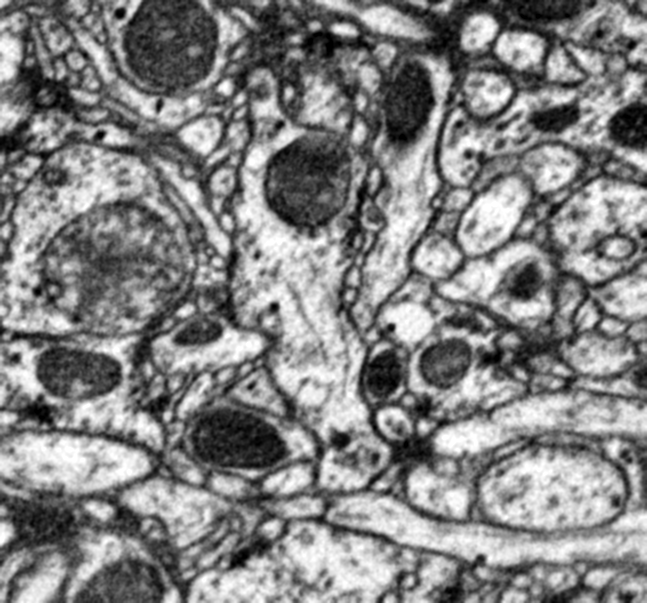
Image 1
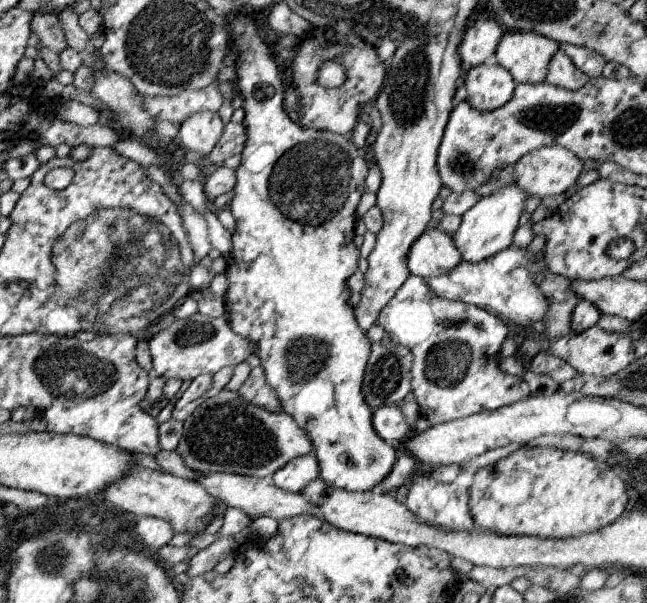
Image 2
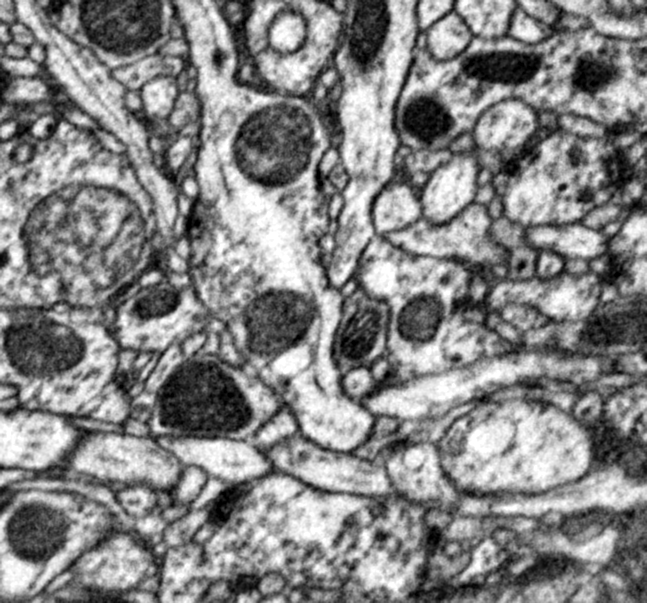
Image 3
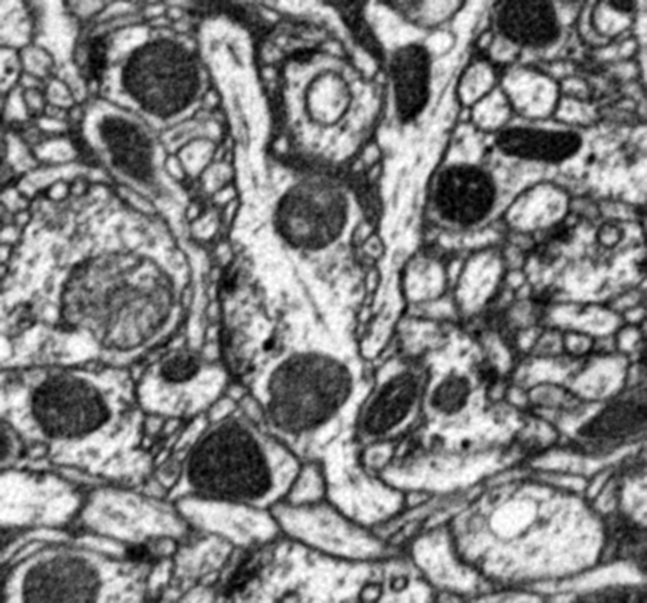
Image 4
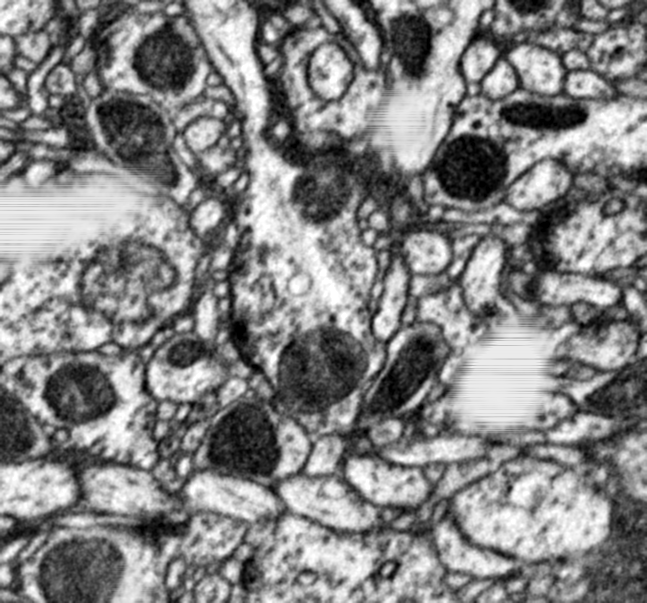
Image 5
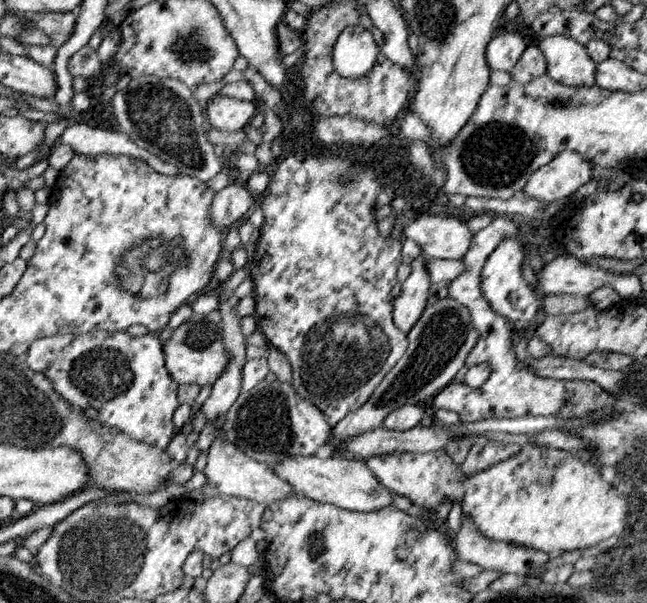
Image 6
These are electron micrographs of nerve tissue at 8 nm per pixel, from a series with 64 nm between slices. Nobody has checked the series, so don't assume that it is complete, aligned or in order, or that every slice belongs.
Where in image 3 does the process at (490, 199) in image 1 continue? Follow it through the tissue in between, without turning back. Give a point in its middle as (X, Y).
(452, 187)

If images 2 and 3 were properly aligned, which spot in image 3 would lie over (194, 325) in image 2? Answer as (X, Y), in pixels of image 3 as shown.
(163, 293)

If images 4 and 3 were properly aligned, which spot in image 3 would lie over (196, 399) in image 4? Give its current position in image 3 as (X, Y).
(167, 334)

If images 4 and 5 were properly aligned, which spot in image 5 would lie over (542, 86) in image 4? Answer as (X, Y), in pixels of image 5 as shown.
(546, 58)

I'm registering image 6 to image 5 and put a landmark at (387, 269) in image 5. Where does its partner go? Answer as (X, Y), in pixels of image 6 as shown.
(411, 254)

